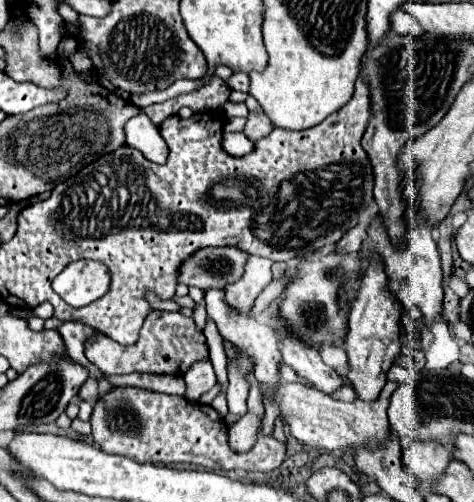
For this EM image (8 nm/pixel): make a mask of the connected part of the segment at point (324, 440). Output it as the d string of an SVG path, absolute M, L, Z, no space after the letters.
M279 382L277 386L269 388L271 402L279 408L279 418L285 426L291 428L291 434L303 442L305 446L319 448L319 450L355 450L359 446L363 448L383 448L391 436L393 430L387 422L387 404L389 396L397 388L397 382L387 382L379 394L379 398L367 402L367 400L355 400L355 402L339 402L331 396L305 386L301 382Z

